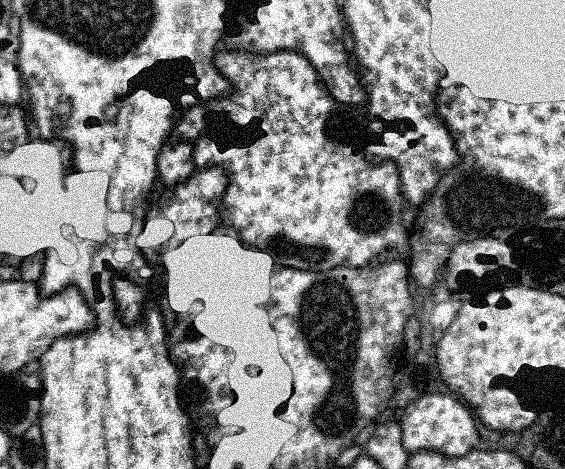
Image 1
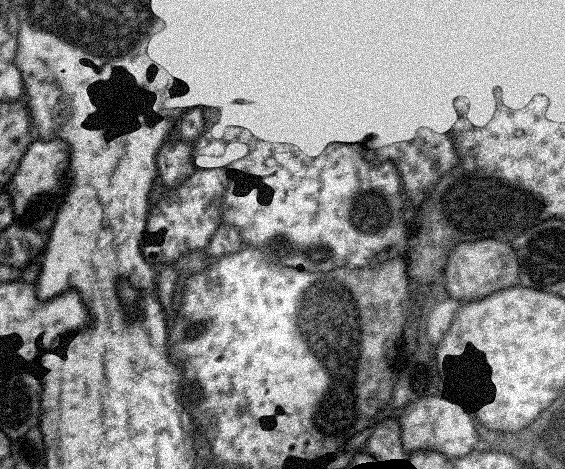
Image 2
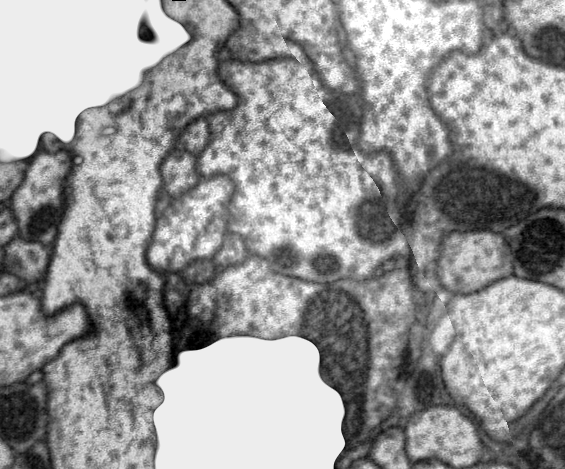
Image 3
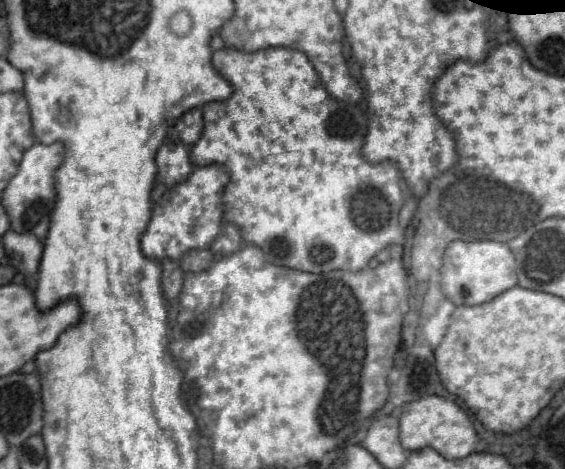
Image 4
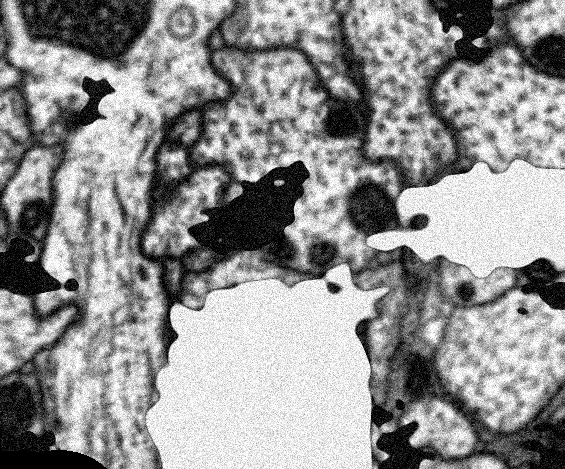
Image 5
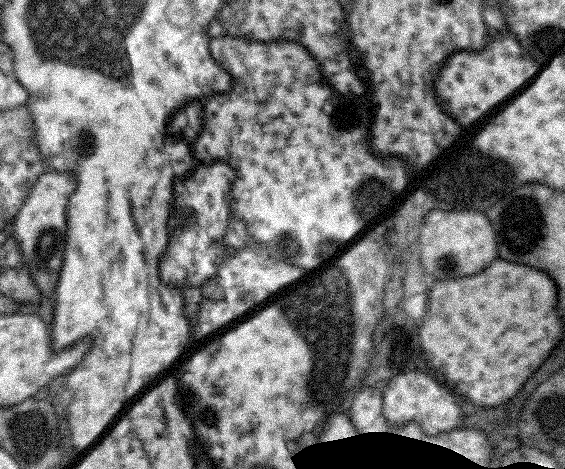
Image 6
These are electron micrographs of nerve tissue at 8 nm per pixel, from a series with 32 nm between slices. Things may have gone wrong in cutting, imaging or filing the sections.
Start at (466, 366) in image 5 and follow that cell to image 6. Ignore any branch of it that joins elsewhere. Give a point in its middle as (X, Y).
(487, 334)

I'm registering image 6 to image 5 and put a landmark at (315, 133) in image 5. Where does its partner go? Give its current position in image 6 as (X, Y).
(319, 128)

